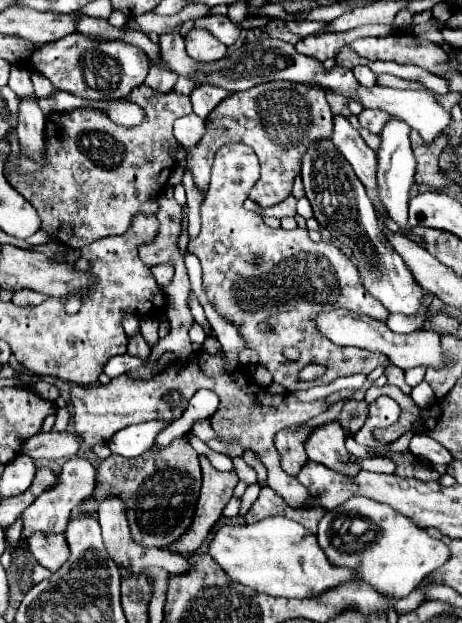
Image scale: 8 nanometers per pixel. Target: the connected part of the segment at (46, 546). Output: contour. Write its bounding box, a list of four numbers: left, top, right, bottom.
[28,533,68,573]

